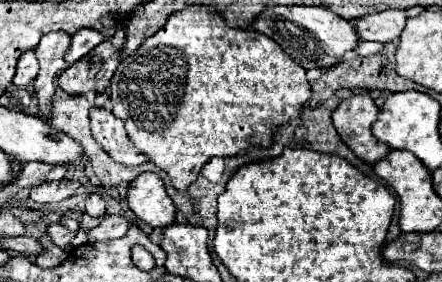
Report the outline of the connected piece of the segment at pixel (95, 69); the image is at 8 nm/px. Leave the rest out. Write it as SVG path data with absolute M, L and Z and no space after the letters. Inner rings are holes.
M119 29L113 37L97 45L93 53L87 53L81 61L65 69L59 77L59 87L69 95L85 95L89 91L105 93L121 61L117 53L123 47L123 41L125 41L125 31Z

